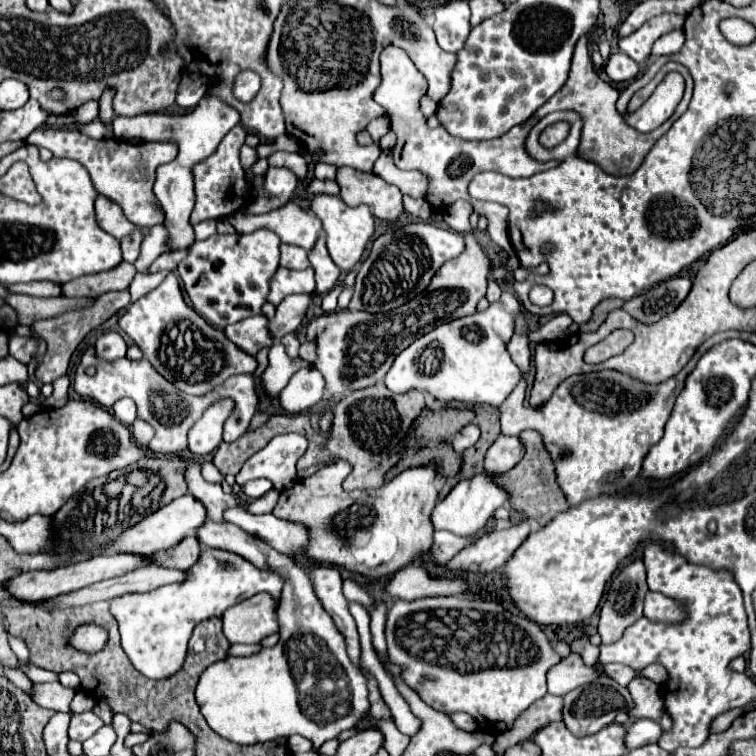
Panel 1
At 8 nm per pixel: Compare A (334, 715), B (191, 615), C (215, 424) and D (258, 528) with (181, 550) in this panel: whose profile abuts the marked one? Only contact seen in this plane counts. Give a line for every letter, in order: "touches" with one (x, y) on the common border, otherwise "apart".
A: touches (197, 539)
B: touches (196, 560)
C: apart
D: apart

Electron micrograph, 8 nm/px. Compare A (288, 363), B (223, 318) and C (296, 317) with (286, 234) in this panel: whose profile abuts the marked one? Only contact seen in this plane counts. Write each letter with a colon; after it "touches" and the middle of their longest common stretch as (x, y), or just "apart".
A: apart
B: touches (262, 228)
C: apart

